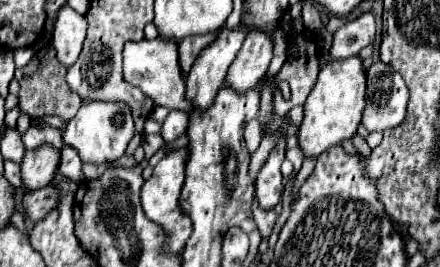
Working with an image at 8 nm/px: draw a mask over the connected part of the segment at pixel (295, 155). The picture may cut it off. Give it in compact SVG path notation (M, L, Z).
M298 146L294 148L286 149L285 157L287 160L292 162L294 166L293 173L298 173L304 160L304 154L302 150Z

